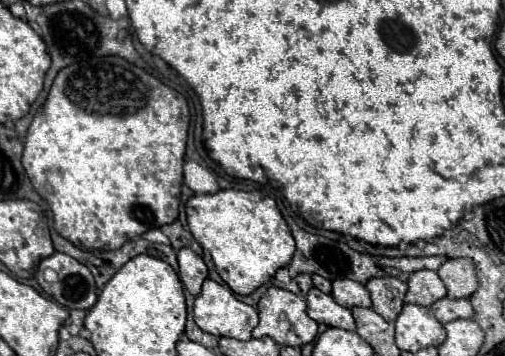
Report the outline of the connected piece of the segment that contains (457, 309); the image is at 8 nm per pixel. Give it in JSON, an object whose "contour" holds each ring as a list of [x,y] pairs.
{"contour":[[[442,298],[438,302],[434,302],[430,306],[432,314],[438,318],[438,322],[442,324],[448,324],[452,320],[458,320],[458,318],[472,318],[474,316],[474,310],[470,306],[470,300],[452,300],[452,298]]]}

